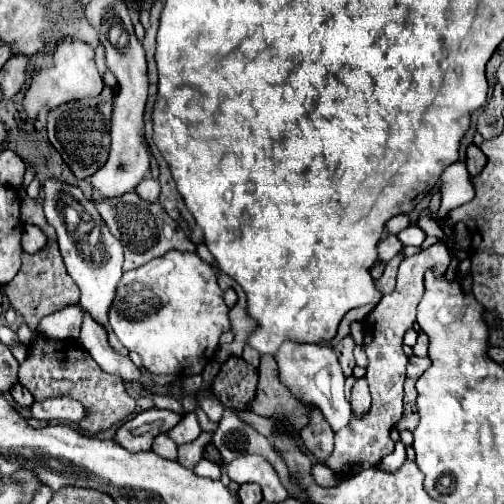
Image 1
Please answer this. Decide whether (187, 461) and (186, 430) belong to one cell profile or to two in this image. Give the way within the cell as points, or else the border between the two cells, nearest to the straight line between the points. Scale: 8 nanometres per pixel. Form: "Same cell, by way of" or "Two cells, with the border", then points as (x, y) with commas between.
Two cells, with the border (178, 446), (195, 441), (201, 435), (202, 431)

